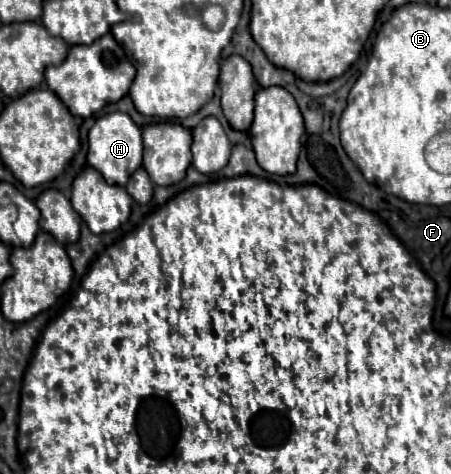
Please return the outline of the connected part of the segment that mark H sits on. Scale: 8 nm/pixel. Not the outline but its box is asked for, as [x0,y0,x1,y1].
[86,113,142,185]

